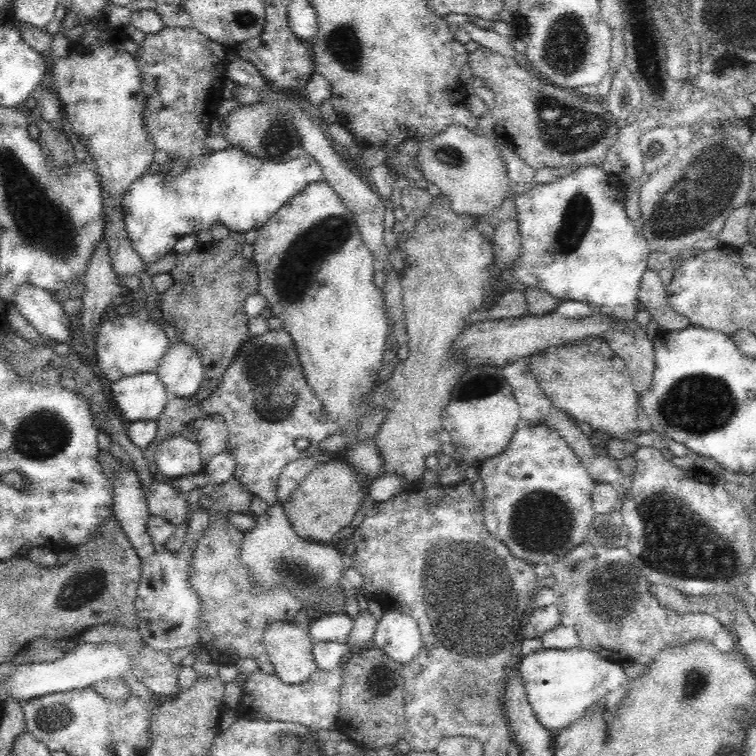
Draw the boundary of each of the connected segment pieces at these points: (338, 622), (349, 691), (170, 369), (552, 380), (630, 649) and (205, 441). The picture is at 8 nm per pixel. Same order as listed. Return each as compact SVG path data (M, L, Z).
M327 613L311 622L310 637L312 642L346 643L354 626L354 620L340 613Z
M372 645L349 651L346 674L341 684L337 730L358 748L366 751L394 747L404 738L404 680L398 662L391 661L382 649Z
M179 339L170 342L156 373L166 387L168 396L191 398L196 395L204 378L204 365L201 356Z
M588 336L580 342L548 346L530 356L530 372L551 405L568 413L574 420L586 422L594 431L604 430L612 439L622 441L637 428L638 393L634 391L626 363L600 336Z
M584 541L553 562L550 568L555 578L551 590L555 595L554 604L561 615L561 624L574 628L581 640L581 646L597 652L603 659L609 659L620 665L632 661L648 666L664 646L674 646L682 642L706 640L724 652L739 646L733 631L725 628L710 614L692 612L677 614L662 607L650 593L650 582L646 580L642 569L634 562L634 557L627 547L611 549L591 545L588 541Z
M219 414L207 415L200 421L197 442L199 443L202 468L216 454L220 454L228 448L228 427L225 420Z

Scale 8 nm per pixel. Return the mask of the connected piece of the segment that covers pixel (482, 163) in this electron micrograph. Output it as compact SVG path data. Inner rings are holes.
M450 126L432 138L422 138L422 142L418 142L418 147L420 149L415 158L421 174L428 183L436 185L442 191L441 196L445 196L452 212L482 218L492 215L505 198L514 195L514 185L508 178L508 170L494 138L488 139L482 133L462 126Z

